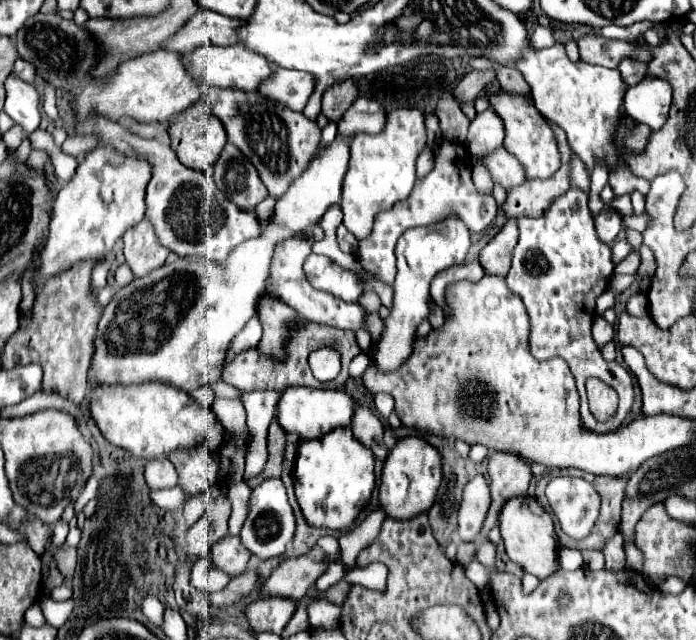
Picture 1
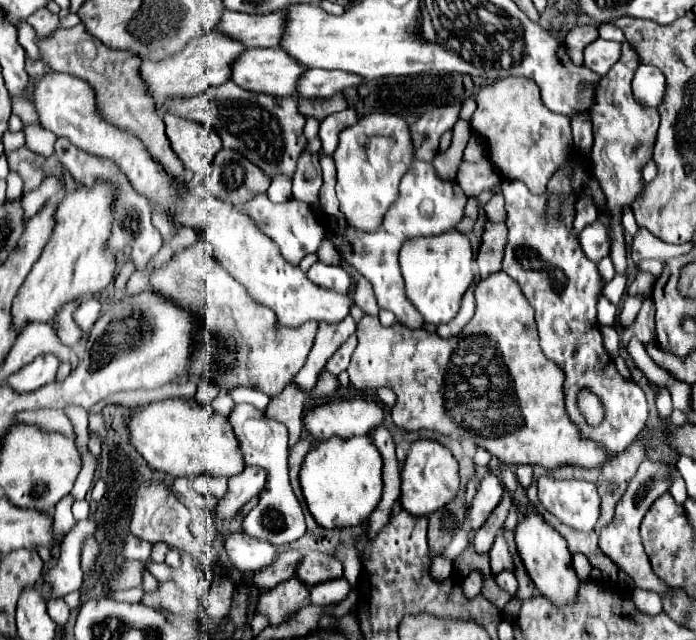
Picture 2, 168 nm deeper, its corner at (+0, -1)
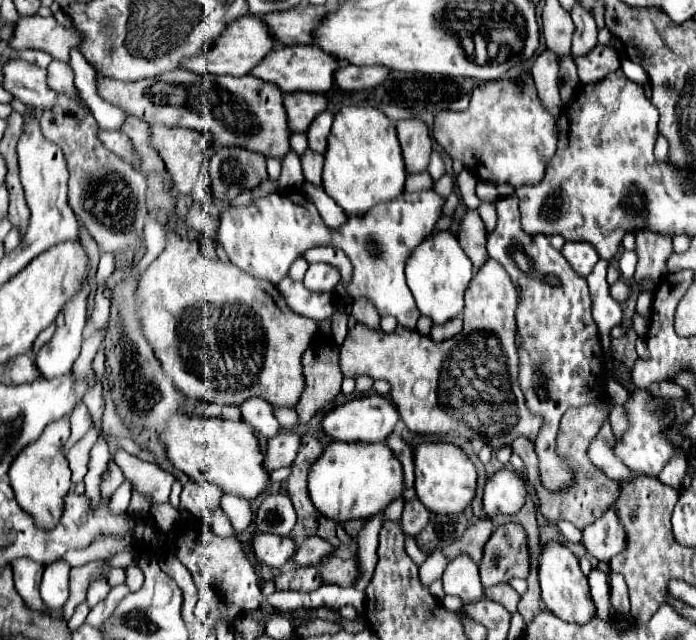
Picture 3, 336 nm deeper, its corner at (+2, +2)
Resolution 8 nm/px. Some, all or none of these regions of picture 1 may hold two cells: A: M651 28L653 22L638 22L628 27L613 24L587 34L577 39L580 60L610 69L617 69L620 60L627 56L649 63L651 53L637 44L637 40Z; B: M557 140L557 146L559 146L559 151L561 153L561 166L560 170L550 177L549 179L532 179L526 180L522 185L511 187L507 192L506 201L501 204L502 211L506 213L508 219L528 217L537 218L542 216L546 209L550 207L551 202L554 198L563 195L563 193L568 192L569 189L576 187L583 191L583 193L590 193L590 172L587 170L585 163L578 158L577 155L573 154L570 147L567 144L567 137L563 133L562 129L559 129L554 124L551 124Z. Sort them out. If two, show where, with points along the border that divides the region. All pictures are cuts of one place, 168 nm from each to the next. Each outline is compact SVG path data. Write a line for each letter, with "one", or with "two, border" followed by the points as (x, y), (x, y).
A: two, border (597, 32), (608, 38), (636, 42)
B: two, border (573, 154), (568, 164), (568, 176), (571, 187)

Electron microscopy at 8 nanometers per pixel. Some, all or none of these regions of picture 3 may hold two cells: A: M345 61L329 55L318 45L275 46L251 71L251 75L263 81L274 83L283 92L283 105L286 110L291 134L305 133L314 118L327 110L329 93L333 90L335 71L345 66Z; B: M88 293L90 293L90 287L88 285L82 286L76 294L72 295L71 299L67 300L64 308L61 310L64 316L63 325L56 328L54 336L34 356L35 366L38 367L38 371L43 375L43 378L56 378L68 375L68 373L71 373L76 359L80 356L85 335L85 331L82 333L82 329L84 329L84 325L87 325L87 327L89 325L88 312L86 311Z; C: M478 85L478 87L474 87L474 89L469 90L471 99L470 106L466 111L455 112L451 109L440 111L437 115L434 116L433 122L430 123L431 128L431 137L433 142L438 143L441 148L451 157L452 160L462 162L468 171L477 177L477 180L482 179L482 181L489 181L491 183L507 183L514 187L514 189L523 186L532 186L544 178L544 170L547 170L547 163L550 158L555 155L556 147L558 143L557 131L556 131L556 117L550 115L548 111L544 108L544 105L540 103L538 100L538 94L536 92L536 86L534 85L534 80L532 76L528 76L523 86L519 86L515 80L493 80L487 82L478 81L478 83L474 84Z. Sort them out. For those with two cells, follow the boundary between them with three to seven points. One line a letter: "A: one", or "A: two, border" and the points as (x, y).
A: two, border (283, 93), (308, 90), (322, 92), (327, 95)
B: one
C: one

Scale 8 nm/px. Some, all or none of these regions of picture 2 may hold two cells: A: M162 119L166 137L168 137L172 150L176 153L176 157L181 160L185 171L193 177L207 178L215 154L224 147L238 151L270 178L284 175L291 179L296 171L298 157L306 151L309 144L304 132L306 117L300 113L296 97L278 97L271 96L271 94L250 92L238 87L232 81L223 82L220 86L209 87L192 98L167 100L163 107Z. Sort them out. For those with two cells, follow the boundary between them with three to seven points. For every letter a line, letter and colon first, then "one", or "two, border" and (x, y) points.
A: two, border (163, 112), (168, 110), (181, 117), (187, 117), (209, 126), (219, 136), (223, 146)

